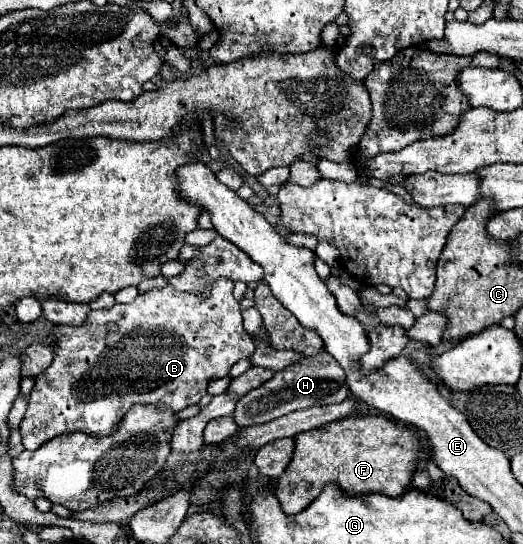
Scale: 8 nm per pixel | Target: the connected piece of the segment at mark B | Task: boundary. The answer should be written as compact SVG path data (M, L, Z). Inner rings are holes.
M219 278L203 296L165 286L137 296L131 304L91 310L83 326L55 326L49 342L55 352L53 362L35 378L29 408L19 424L25 450L37 450L51 438L67 432L107 436L135 404L153 404L157 410L179 412L207 394L207 382L227 376L233 364L241 358L251 358L255 352L255 342L243 328L239 302L233 298L233 280L229 278Z

